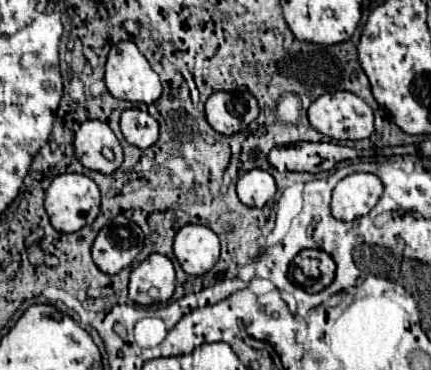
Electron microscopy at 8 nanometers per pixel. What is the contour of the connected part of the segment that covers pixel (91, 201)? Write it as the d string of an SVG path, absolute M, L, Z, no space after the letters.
M60 174L52 180L52 184L44 192L44 210L50 216L50 224L58 232L78 232L86 224L92 224L100 212L100 190L84 174Z

